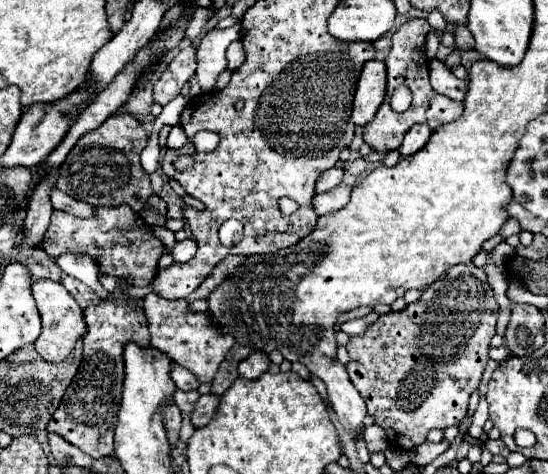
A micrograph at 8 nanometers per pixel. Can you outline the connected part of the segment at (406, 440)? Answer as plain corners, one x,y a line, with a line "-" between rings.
469,261
451,267
403,311
379,315
379,319
367,327
365,335
353,337
351,343
347,343
351,355
351,361
347,363
349,379
365,399
369,415
385,429
393,447
411,451
425,441
427,431
461,425
467,415
469,395
479,387
483,369
489,361
489,341
495,335
499,315
497,307
485,269
475,267

